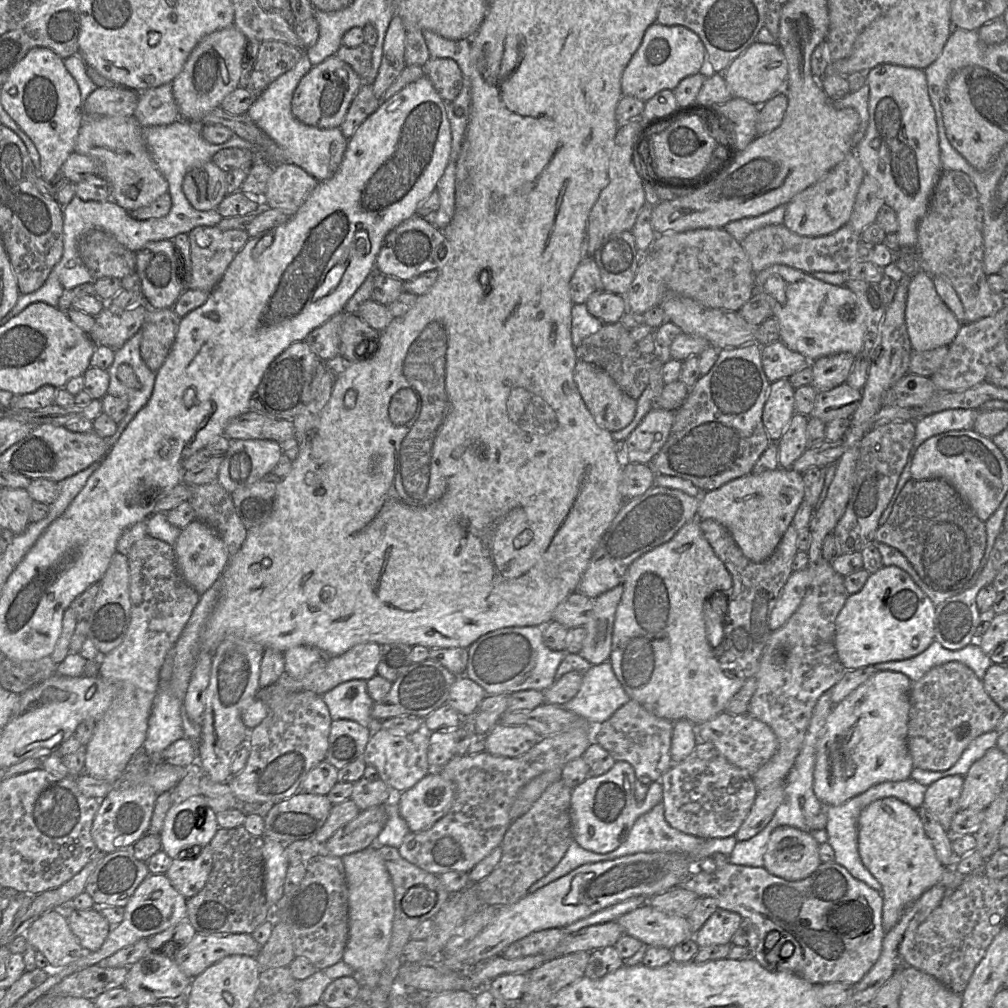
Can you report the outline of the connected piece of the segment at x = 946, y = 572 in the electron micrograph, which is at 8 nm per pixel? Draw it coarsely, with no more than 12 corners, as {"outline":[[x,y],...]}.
{"outline":[[910,479],[875,542],[933,590],[976,583],[986,539],[948,481]]}

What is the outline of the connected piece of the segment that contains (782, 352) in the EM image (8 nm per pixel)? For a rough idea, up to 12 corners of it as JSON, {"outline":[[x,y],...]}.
{"outline":[[782,341],[763,346],[770,383],[788,379],[810,361]]}

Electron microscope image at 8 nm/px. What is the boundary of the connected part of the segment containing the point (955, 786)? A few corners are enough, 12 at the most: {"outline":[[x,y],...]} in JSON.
{"outline":[[964,777],[928,786],[922,805],[947,832],[959,811]]}

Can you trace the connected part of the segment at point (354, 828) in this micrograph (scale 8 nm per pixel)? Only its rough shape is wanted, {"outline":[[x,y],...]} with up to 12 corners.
{"outline":[[384,805],[360,811],[322,846],[330,856],[370,847],[384,828]]}

